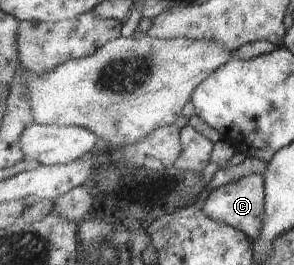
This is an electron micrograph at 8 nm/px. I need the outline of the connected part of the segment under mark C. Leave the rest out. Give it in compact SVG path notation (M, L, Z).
M261 174L242 176L236 182L209 190L204 197L203 210L212 220L241 230L253 241L261 236L261 224L265 219L265 178Z

